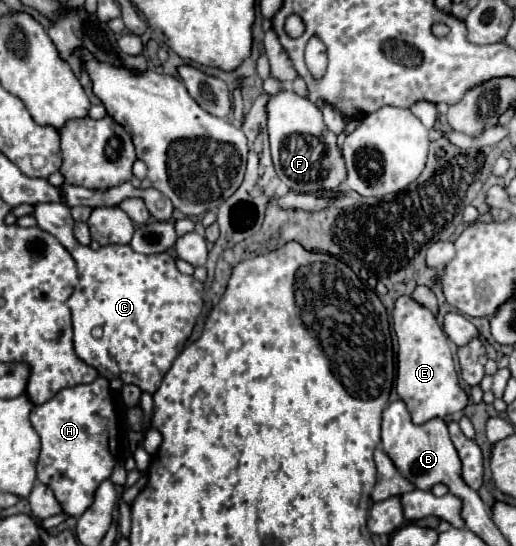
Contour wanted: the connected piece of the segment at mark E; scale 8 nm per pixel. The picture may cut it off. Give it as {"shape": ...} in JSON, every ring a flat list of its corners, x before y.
{"shape":[[400,296,394,308,394,332,398,336,398,376,396,392,408,406,414,424,424,424,432,418,446,418,462,410,468,402,466,392,460,388,454,368,448,336,442,332,434,314,410,296]]}

